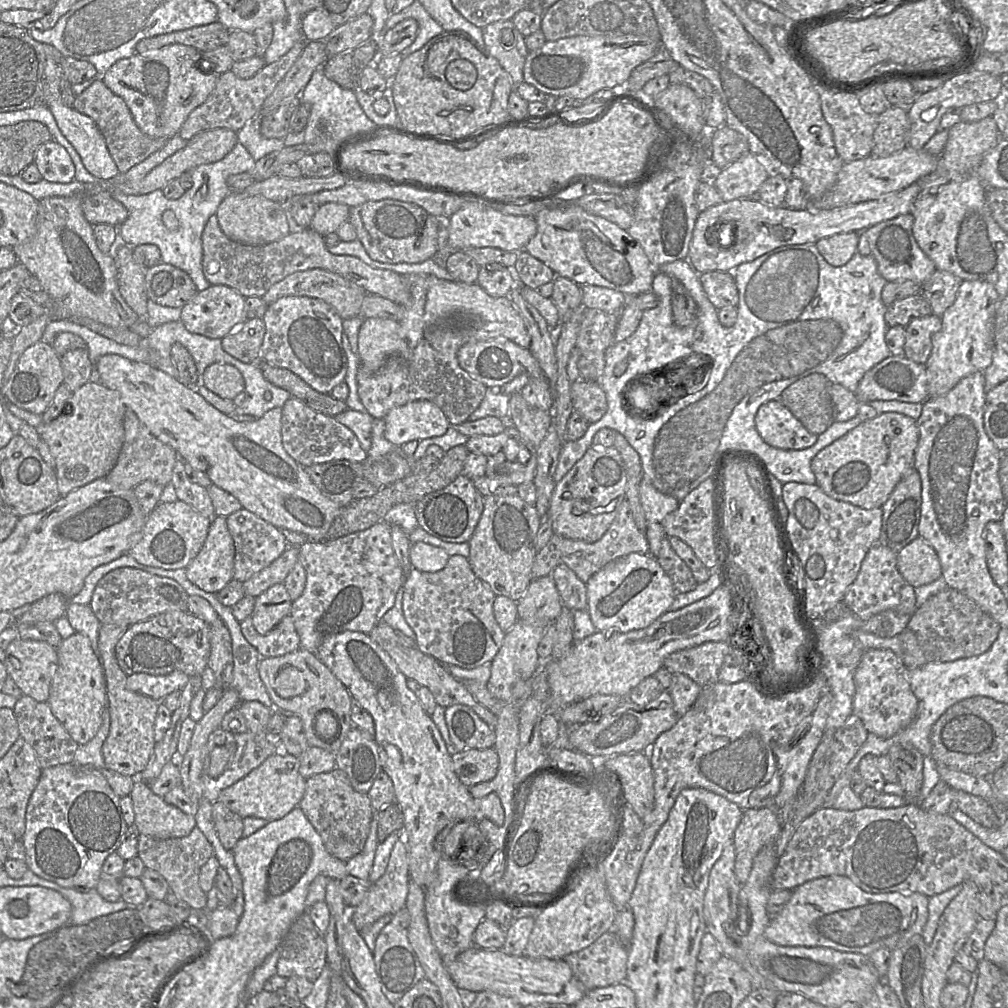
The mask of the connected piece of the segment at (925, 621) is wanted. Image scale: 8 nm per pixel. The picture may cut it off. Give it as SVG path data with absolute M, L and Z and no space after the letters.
M947 587L916 609L907 629L916 635L927 662L943 663L985 653L996 640L1001 626L972 599Z

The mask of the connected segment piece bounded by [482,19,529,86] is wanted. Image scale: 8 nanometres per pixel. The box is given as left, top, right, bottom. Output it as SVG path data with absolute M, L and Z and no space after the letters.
M512 19L488 24L482 29L486 49L510 75L513 86L524 82L523 69L529 53L525 37Z

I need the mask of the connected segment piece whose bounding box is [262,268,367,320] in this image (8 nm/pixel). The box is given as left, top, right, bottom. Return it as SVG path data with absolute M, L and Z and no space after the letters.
M313 268L295 272L273 284L262 296L262 299L267 305L276 302L284 296L307 296L321 299L333 306L339 316L344 320L360 315L361 305L366 294L367 292L363 288L338 274L321 268Z

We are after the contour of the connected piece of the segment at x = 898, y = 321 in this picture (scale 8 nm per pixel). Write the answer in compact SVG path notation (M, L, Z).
M917 293L888 305L884 319L889 327L906 327L912 319L931 314L932 309L929 302L920 293Z

